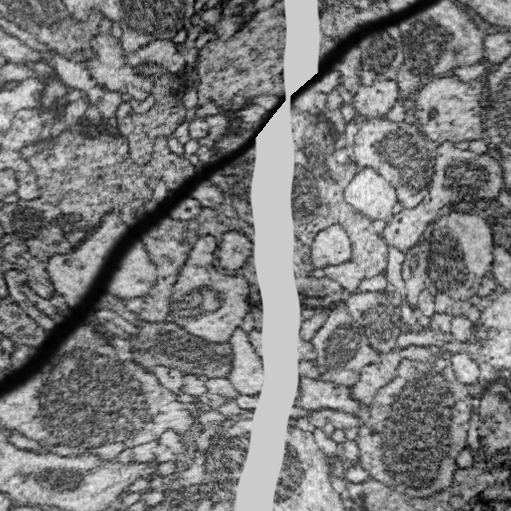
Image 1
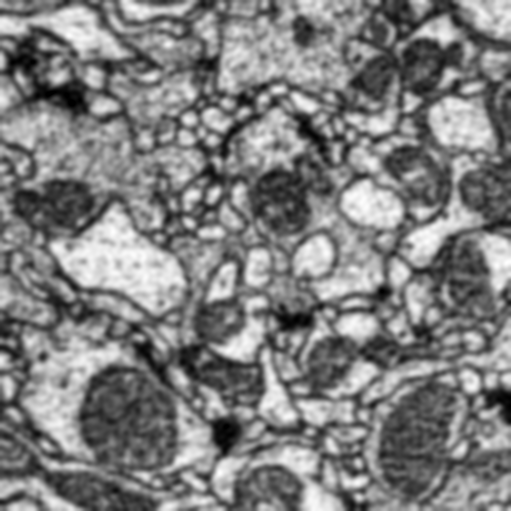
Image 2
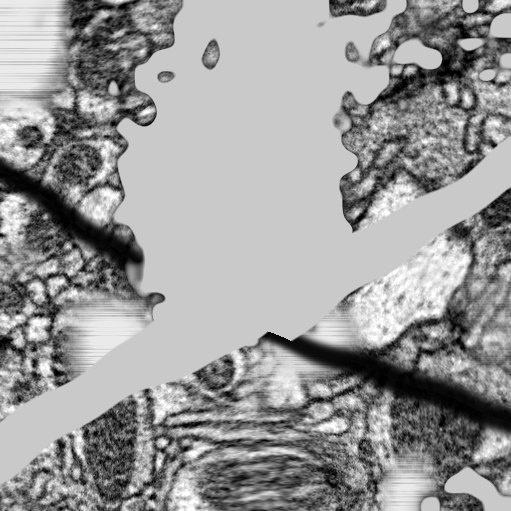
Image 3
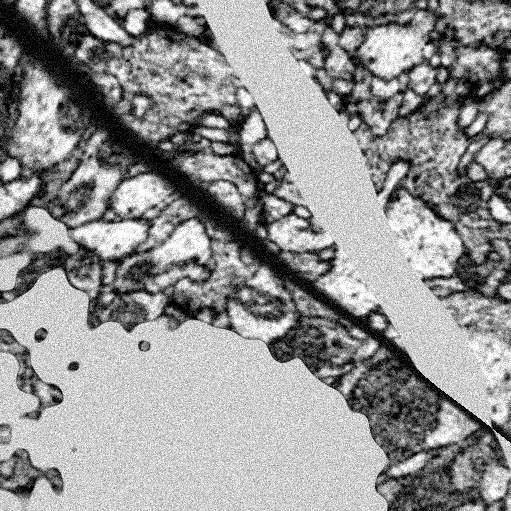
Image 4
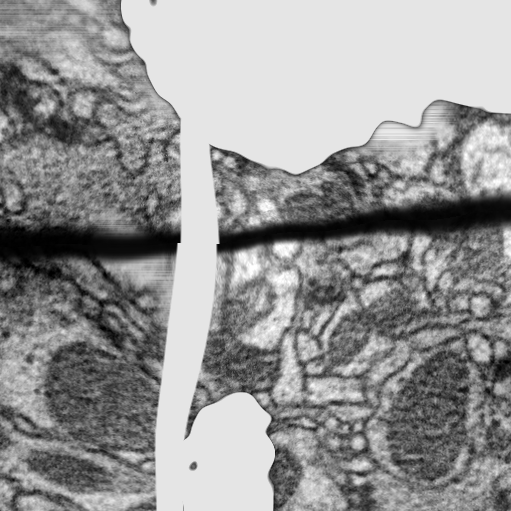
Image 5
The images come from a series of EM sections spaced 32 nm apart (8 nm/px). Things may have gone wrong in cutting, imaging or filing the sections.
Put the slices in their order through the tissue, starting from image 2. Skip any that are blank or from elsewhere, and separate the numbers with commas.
2, 5, 1, 3, 4

